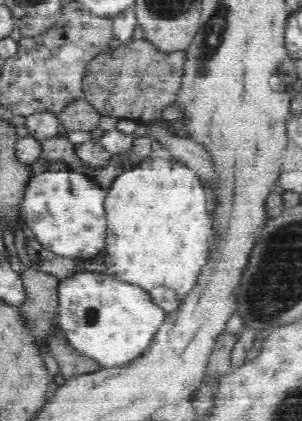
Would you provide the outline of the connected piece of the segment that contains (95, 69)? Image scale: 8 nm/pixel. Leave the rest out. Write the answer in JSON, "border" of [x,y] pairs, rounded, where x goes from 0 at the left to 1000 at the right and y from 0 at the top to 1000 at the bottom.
{"border":[[[477,95],[430,97],[374,121],[351,119],[344,128],[291,150],[288,181],[275,195],[275,238],[291,240],[341,276],[437,280],[467,295],[497,290],[510,280],[526,280],[543,257],[579,245],[609,143],[609,121],[546,126],[510,114],[500,100]]]}

